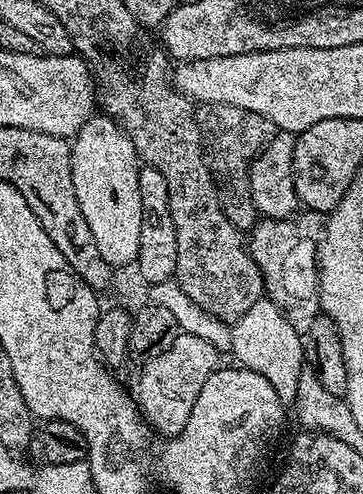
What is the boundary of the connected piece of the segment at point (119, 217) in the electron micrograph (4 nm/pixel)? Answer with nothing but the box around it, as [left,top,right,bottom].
[69,113,143,269]

